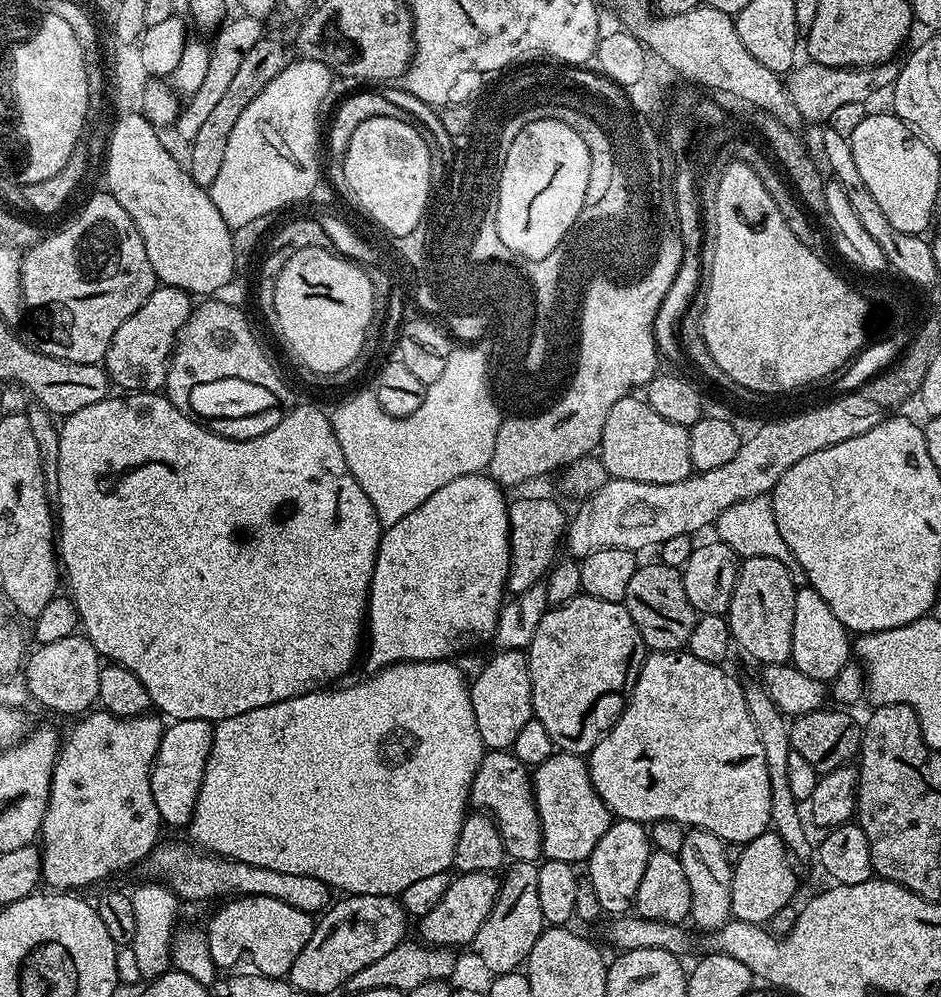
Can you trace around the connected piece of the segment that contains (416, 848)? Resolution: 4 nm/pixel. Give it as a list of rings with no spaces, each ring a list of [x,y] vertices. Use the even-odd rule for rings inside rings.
[[[404,660],[400,664],[386,664],[371,675],[369,680],[352,684],[349,688],[329,686],[298,698],[274,702],[270,706],[258,706],[258,710],[246,710],[246,714],[234,714],[234,718],[219,721],[212,730],[210,758],[206,762],[190,825],[191,839],[203,851],[225,856],[227,860],[266,866],[266,870],[274,870],[278,874],[306,874],[306,878],[318,878],[337,893],[350,896],[374,894],[399,897],[413,882],[430,874],[448,872],[452,868],[458,830],[462,830],[462,822],[470,808],[474,774],[486,751],[482,734],[478,734],[478,722],[474,722],[469,681],[464,681],[459,666],[452,660]]]

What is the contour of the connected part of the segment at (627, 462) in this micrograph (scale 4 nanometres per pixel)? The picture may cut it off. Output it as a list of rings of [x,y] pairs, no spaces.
[[[626,395],[610,406],[610,414],[606,414],[606,426],[602,426],[598,449],[600,463],[613,480],[655,484],[682,482],[694,472],[688,429],[678,426],[678,422],[666,422],[658,410],[648,405],[647,399],[640,397],[639,400],[636,396],[639,395]]]

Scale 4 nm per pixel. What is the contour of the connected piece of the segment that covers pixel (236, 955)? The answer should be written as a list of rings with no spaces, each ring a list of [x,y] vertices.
[[[238,896],[229,899],[212,916],[206,925],[210,942],[210,958],[214,958],[217,969],[236,968],[240,972],[255,972],[262,976],[287,977],[290,966],[294,966],[294,958],[302,954],[302,946],[310,942],[314,927],[313,913],[294,910],[294,906],[286,906],[286,902],[278,902],[278,898],[265,896]]]

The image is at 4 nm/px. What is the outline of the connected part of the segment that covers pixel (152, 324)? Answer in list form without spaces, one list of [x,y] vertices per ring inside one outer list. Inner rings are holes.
[[[158,286],[118,326],[110,342],[108,352],[104,355],[102,367],[108,373],[108,379],[117,389],[134,392],[160,392],[168,382],[168,361],[172,359],[172,349],[176,347],[176,336],[192,313],[194,300],[189,293],[180,288]]]

